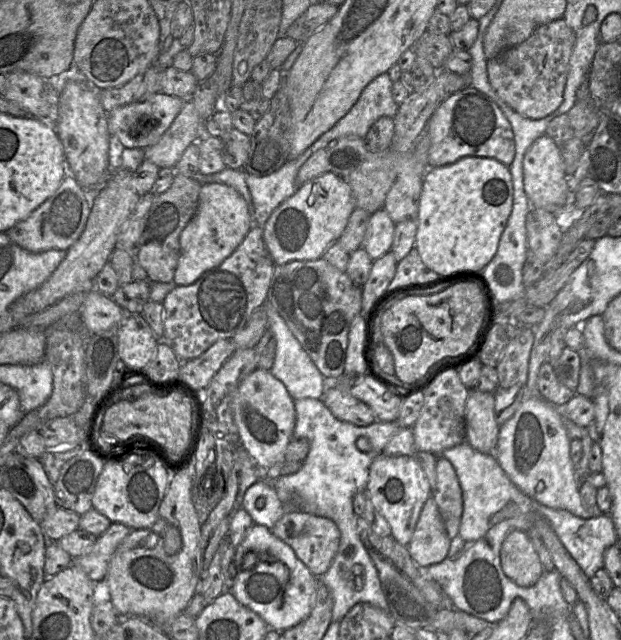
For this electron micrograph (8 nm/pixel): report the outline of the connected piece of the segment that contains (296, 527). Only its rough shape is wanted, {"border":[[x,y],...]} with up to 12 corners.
{"border":[[287,510],[271,532],[317,578],[338,552],[334,521]]}

